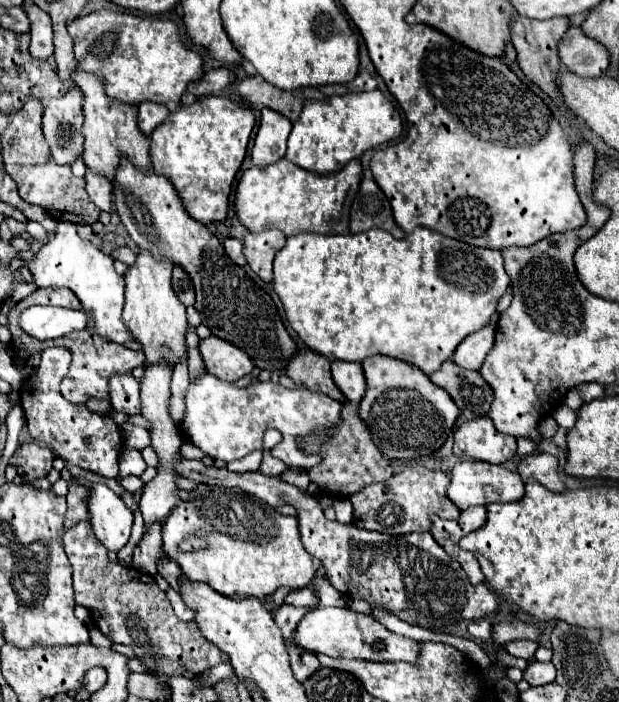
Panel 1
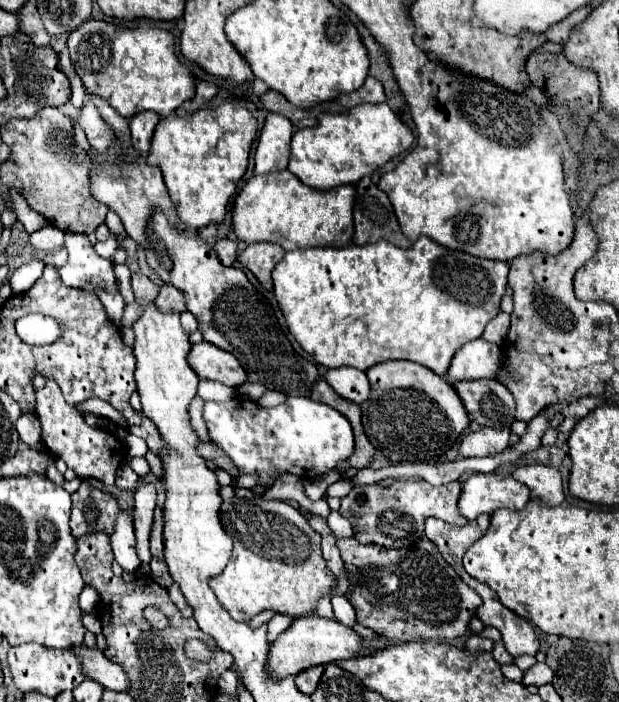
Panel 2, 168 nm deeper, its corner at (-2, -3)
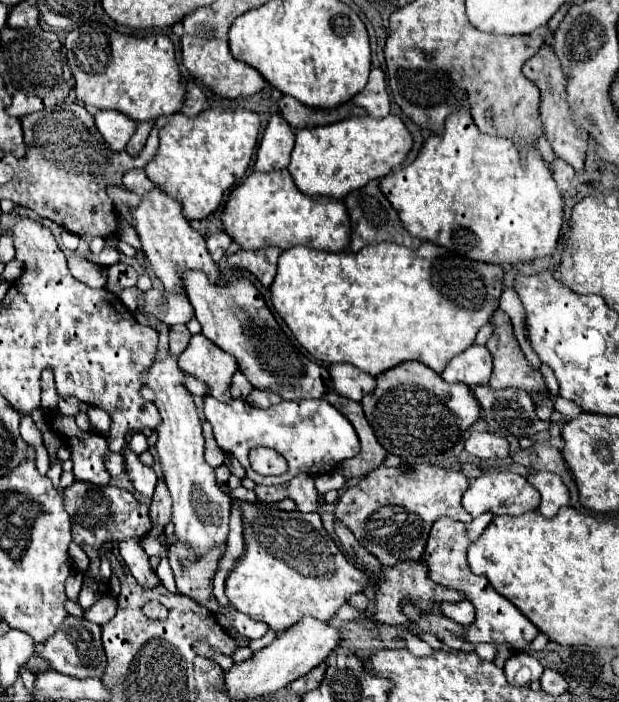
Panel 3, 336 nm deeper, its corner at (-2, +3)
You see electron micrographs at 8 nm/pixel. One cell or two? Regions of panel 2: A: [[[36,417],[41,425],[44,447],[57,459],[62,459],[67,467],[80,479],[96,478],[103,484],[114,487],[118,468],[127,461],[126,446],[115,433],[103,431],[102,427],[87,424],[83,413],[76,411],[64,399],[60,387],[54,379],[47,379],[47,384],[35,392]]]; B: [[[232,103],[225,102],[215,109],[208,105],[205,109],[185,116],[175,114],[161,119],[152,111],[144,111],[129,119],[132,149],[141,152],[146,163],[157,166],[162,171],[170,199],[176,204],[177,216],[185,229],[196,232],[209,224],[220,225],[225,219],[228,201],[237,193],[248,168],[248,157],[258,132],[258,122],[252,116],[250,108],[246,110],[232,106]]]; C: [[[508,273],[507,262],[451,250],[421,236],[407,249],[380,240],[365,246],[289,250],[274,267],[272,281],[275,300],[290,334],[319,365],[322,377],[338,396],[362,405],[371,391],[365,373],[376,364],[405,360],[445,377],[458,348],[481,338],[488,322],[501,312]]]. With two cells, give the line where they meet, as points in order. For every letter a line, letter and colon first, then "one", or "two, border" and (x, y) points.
A: one
B: two, border (160, 118), (152, 134), (146, 157)
C: two, border (322, 369), (349, 365), (357, 367), (364, 373)

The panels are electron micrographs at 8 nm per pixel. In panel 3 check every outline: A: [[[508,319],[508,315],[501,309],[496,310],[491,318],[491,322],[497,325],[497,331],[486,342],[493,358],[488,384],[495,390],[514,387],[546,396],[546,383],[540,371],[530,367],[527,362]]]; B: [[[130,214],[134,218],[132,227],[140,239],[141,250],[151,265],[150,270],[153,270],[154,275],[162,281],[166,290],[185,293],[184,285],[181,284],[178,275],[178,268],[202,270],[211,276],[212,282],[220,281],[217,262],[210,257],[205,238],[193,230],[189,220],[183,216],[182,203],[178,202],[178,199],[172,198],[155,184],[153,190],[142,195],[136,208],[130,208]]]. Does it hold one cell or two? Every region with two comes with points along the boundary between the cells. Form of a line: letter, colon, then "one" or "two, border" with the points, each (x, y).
A: one
B: one

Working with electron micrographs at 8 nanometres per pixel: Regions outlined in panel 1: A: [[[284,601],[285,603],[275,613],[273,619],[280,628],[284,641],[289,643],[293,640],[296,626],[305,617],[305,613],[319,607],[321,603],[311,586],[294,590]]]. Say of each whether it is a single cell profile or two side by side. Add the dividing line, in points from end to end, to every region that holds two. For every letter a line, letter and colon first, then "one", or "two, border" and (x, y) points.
A: two, border (285, 603), (305, 606), (310, 610)

